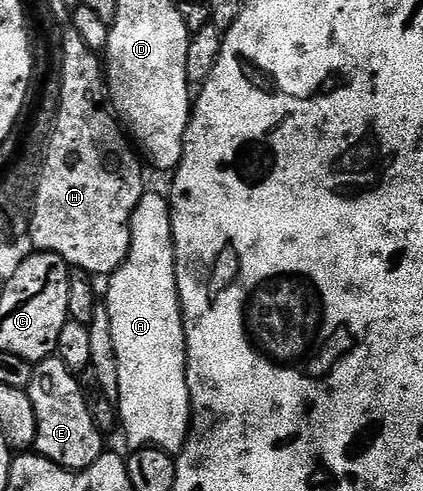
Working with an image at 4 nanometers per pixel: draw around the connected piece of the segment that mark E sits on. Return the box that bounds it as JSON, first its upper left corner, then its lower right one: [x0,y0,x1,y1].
[27,357,103,471]

